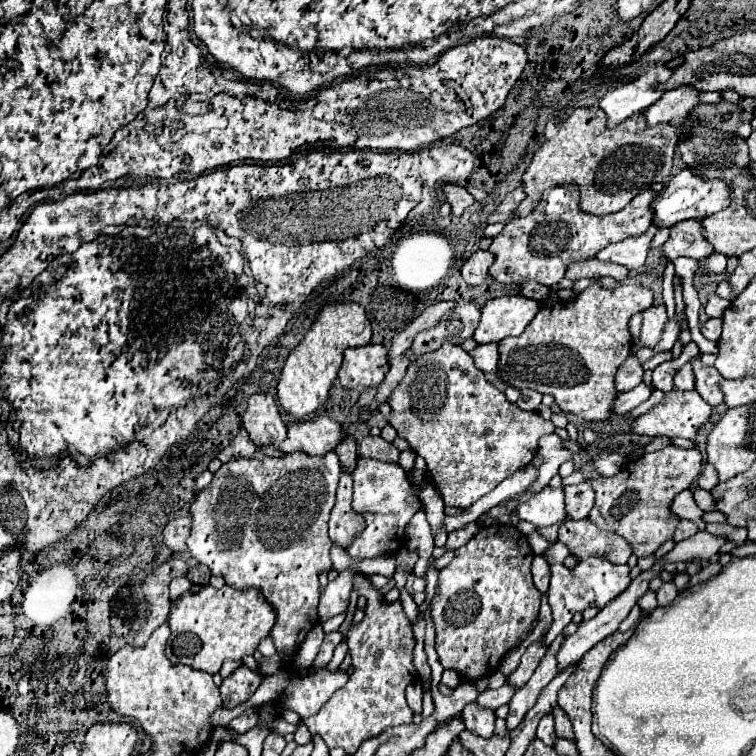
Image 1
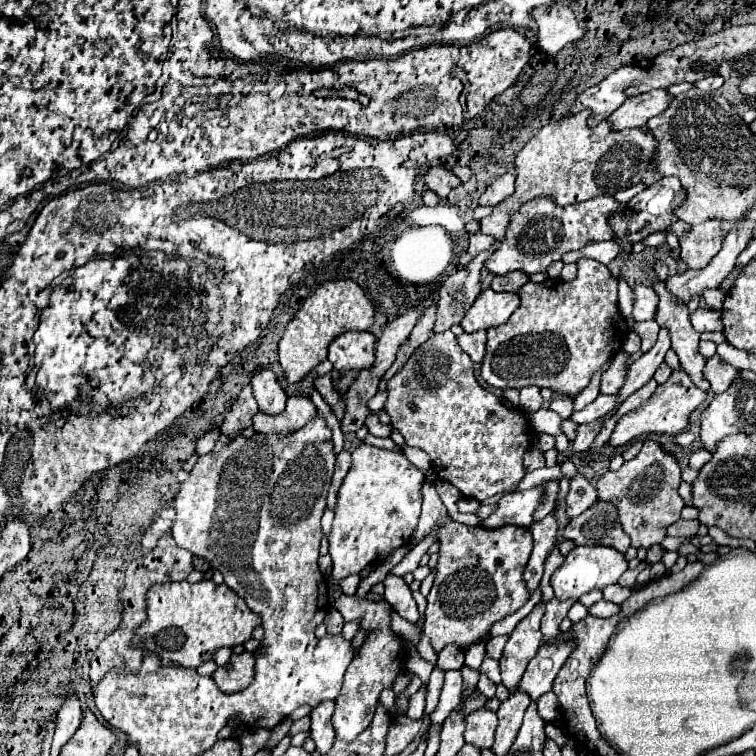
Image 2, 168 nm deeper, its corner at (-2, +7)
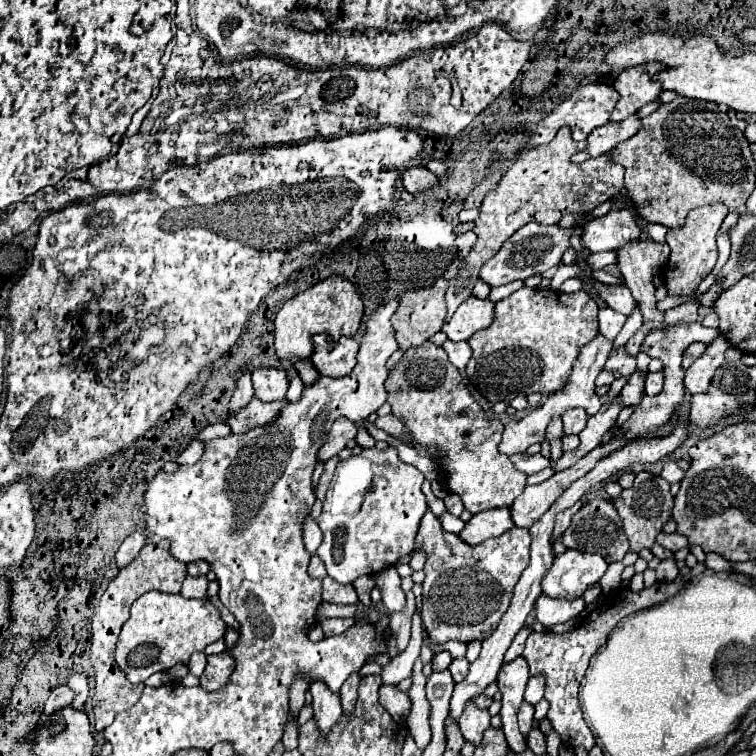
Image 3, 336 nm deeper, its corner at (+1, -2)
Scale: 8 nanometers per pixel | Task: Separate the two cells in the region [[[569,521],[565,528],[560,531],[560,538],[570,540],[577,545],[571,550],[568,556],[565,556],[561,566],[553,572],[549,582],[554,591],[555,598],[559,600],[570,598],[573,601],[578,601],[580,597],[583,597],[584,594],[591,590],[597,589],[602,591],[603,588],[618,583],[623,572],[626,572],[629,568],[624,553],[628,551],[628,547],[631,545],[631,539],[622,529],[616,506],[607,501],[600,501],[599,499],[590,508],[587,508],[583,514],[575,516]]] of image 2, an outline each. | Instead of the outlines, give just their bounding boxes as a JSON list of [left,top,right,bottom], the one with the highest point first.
[[560,499,631,554],[549,545,628,601]]

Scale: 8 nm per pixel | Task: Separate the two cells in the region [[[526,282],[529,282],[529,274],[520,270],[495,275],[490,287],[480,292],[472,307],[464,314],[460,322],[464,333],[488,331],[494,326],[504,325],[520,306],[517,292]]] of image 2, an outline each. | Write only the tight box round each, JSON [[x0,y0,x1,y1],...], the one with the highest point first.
[[489,270,529,293],[460,287,520,333]]

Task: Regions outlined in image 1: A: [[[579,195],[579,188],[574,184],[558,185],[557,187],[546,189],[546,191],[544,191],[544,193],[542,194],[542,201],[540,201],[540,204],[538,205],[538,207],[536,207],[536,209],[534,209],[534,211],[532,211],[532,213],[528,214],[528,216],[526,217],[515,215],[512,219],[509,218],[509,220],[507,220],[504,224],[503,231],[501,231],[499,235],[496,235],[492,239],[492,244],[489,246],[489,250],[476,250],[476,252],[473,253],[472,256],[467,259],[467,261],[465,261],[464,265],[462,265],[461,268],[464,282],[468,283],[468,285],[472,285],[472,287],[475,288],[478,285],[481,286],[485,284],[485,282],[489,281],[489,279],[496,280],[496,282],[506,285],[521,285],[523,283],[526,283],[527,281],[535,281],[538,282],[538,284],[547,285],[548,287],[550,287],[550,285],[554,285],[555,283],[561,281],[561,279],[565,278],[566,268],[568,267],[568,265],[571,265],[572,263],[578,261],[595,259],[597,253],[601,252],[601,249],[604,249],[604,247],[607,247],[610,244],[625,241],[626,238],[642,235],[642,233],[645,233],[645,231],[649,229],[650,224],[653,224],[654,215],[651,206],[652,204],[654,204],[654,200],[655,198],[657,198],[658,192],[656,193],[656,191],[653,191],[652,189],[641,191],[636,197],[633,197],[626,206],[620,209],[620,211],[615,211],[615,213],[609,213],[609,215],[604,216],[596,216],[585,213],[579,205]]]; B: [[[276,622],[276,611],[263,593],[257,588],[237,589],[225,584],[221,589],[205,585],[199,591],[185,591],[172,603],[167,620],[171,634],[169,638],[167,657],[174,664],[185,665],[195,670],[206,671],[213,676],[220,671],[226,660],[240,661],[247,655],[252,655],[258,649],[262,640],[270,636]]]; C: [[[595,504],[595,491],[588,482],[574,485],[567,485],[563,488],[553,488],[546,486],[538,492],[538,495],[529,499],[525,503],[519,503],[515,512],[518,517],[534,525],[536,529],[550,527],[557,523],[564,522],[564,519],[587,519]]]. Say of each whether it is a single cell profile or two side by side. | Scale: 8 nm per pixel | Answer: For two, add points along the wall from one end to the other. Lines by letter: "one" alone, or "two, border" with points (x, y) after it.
A: two, border (489, 250), (494, 257), (488, 270), (490, 278)
B: one
C: two, border (563, 488), (564, 507), (567, 517)

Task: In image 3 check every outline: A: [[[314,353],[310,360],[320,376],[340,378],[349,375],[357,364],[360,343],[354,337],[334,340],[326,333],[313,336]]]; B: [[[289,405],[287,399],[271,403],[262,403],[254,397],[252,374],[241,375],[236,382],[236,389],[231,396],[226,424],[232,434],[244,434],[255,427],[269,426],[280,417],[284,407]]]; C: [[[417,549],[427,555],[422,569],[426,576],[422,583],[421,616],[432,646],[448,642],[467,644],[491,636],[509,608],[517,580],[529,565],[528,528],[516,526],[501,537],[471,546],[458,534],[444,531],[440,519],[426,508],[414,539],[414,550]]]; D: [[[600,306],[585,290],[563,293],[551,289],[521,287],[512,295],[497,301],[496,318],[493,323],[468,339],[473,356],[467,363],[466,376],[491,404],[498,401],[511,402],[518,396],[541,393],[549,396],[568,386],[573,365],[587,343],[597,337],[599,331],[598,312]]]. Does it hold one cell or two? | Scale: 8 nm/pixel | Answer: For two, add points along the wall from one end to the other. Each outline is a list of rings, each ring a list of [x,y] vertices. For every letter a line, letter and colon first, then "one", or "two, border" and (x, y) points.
A: one
B: two, border (253, 396), (241, 410), (229, 415)
C: one
D: one

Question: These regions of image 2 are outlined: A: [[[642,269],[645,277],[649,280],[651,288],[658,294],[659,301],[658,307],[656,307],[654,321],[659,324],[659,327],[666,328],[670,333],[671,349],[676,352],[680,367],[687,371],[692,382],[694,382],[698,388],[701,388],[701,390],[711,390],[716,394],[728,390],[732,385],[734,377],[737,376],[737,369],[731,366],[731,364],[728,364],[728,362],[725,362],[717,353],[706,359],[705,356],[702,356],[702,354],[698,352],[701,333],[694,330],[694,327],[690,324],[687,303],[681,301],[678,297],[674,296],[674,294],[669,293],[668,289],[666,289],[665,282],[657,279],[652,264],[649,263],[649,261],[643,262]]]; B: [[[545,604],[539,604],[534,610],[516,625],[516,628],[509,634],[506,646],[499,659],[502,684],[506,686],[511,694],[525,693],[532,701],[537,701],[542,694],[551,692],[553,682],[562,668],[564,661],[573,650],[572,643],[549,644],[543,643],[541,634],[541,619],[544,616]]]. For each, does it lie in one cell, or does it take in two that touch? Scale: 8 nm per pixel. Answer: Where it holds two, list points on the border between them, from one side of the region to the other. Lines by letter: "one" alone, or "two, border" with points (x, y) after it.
A: two, border (705, 358), (701, 375), (708, 382), (710, 389)
B: two, border (543, 643), (525, 667), (525, 672), (517, 685), (520, 691)

